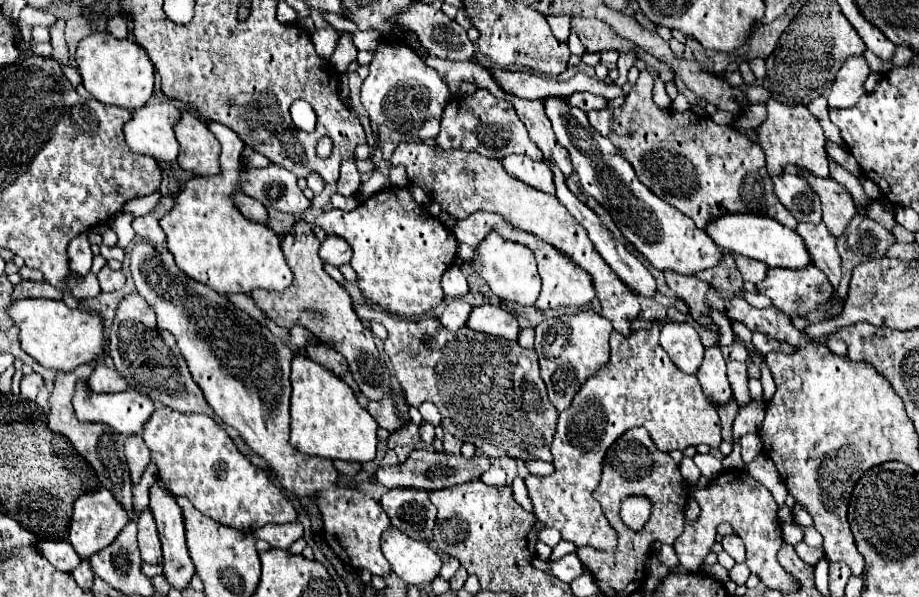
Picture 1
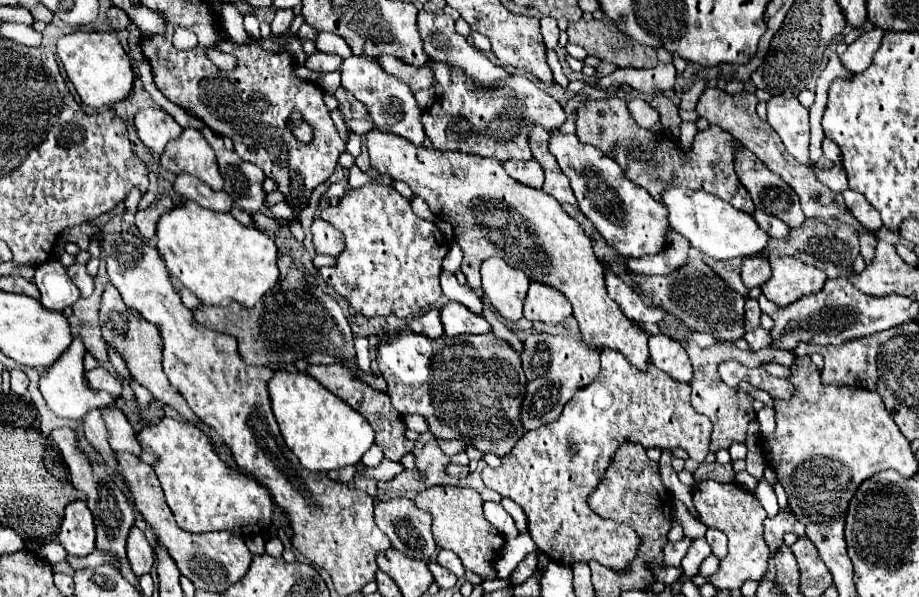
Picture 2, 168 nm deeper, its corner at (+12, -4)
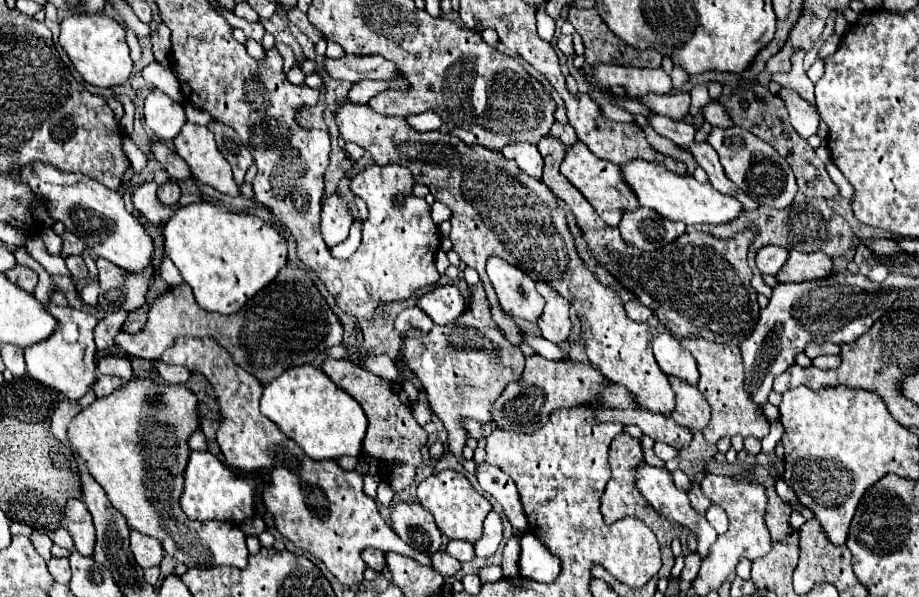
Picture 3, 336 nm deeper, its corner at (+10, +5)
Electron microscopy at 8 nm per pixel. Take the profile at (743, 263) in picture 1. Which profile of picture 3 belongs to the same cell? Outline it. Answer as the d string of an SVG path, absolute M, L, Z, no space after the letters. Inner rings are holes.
M768 245L768 247L758 249L758 253L756 253L756 267L758 267L762 273L776 275L778 269L786 263L786 259L788 259L788 251L786 251L786 249Z

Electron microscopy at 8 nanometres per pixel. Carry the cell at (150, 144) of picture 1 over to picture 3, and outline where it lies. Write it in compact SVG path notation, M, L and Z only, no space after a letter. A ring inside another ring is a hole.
M154 89L144 101L144 123L160 141L172 141L186 123L186 113L180 103Z

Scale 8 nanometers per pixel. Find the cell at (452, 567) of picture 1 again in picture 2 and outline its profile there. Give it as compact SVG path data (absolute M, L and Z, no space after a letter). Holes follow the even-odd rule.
M440 550L436 560L438 560L438 564L442 564L450 572L454 572L456 576L464 576L464 566L462 566L462 560L460 560L458 554L454 554L450 550Z

